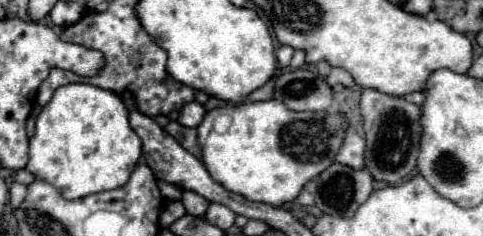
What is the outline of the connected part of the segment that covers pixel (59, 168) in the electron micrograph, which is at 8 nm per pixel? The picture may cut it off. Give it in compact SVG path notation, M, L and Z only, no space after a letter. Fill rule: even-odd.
M67 84L57 88L51 102L37 116L25 170L47 180L65 200L77 200L127 184L139 158L141 140L129 126L121 96L91 84Z

